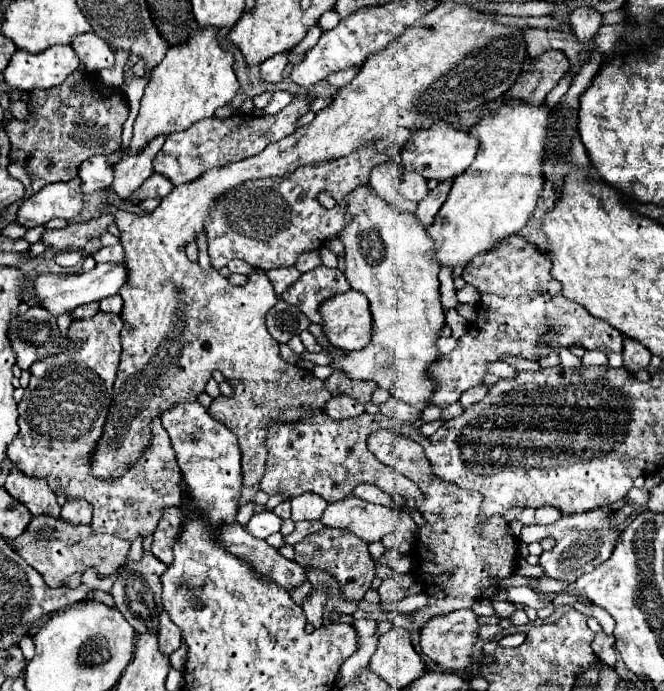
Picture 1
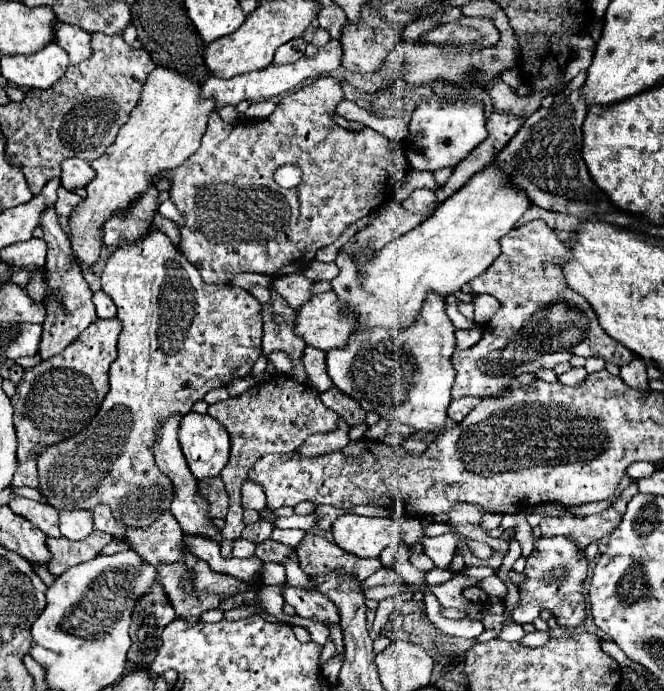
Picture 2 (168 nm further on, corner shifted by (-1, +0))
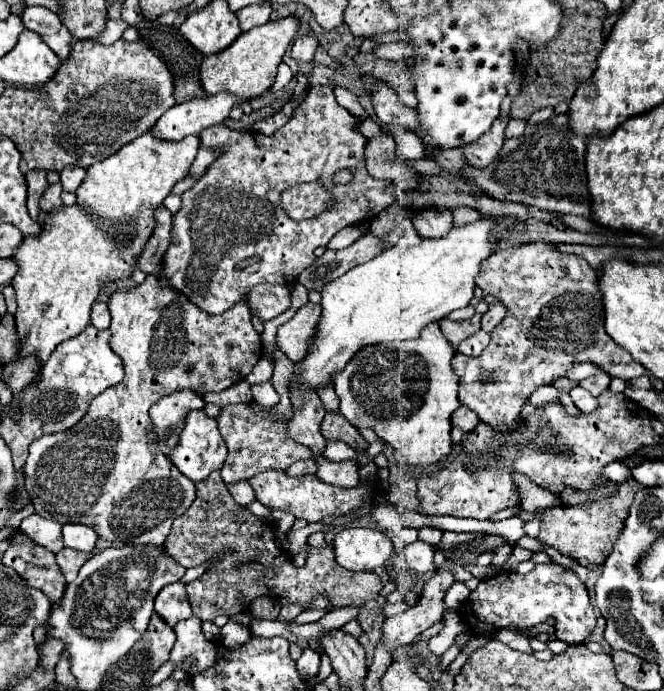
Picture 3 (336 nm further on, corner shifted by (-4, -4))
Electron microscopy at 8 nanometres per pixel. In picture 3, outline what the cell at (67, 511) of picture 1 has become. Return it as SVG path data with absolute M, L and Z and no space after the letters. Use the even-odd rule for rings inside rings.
M65 524L63 526L63 540L65 540L65 546L69 546L69 548L89 552L95 548L97 538L99 536L97 536L95 528L89 528L85 524Z

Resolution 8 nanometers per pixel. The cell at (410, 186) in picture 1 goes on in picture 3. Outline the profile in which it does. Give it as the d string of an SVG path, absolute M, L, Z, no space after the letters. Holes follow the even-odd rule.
M425 208L425 212L417 212L413 218L413 226L423 238L441 238L453 226L451 210Z

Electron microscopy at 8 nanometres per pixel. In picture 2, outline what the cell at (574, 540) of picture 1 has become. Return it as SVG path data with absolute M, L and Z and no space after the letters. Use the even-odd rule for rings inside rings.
M564 536L538 538L534 544L534 552L526 558L524 576L526 576L526 582L518 586L518 592L520 592L518 606L512 612L514 622L518 624L534 622L534 618L538 618L542 610L550 610L556 616L558 626L562 628L584 626L586 602L584 602L584 592L580 590L588 576L588 560L582 556L580 548L574 548L574 544L570 544L570 540L566 540Z

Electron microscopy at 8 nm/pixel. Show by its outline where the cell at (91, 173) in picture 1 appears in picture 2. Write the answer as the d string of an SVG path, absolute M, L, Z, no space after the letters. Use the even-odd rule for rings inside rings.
M68 158L62 162L62 186L66 190L74 190L74 188L84 188L94 176L94 170L90 168L90 162L80 160L80 158Z

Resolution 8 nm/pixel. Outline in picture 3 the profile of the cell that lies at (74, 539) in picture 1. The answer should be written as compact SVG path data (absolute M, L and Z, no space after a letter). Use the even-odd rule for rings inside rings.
M63 548L55 556L57 556L57 564L61 566L61 572L63 572L65 580L73 582L77 578L79 568L93 556L93 552L77 552L73 548Z

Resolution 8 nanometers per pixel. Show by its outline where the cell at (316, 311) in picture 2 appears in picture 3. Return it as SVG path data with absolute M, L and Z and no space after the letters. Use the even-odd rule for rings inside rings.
M307 302L303 308L297 310L297 314L289 322L279 326L277 346L293 362L301 362L309 354L309 342L315 336L319 324L319 312L321 312L321 304Z

